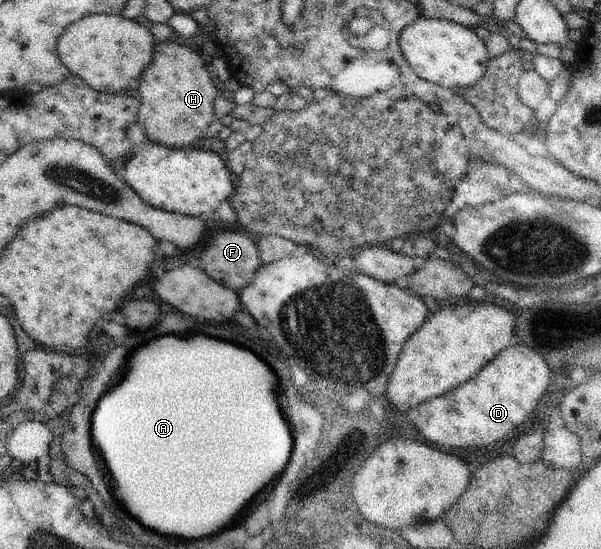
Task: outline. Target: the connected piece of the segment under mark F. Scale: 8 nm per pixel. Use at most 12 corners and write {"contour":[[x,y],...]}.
{"contour":[[217,232],[202,270],[236,292],[262,264],[256,239]]}

